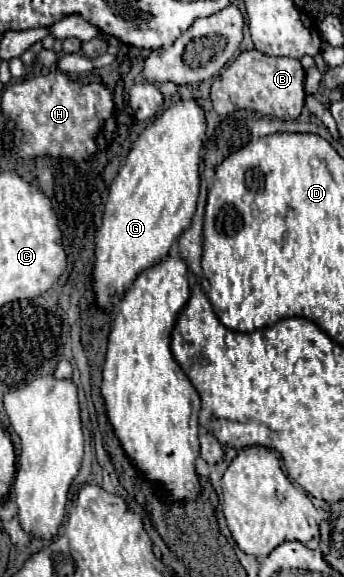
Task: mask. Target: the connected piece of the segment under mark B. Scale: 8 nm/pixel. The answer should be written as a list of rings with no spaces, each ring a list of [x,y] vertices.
[[[259,50],[239,52],[227,68],[215,76],[211,84],[211,102],[217,114],[227,116],[235,110],[255,110],[263,116],[291,120],[297,118],[305,106],[305,70],[295,58],[275,58]]]

